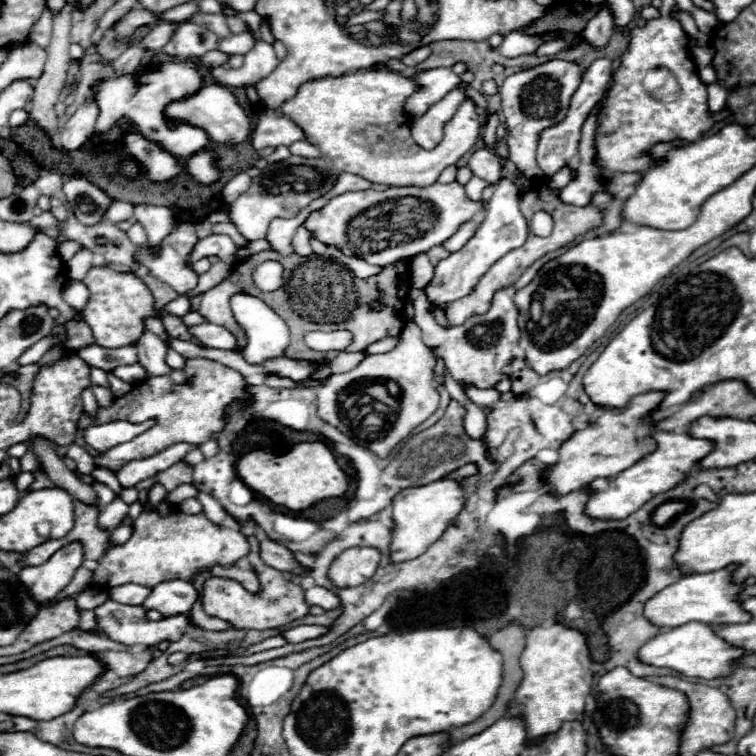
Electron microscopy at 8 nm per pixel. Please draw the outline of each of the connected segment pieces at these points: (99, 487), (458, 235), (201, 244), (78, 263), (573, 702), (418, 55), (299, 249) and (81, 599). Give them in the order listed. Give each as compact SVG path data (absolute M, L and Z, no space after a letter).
M96 481L92 483L92 487L94 487L96 493L98 493L98 501L100 501L98 505L100 505L100 507L104 507L104 505L108 505L110 501L116 499L116 495L114 495L114 491L112 491L110 487L106 487L106 485L102 485L102 483L96 483Z
M468 221L468 223L464 223L450 239L446 239L444 243L442 243L442 247L448 251L448 253L454 253L454 251L458 251L460 247L464 247L466 243L468 243L468 239L474 235L474 231L478 229L478 223L476 221Z
M210 235L204 237L196 243L196 249L192 251L192 263L202 259L202 257L210 257L210 255L218 255L222 261L226 263L234 263L234 253L236 253L236 245L232 241L232 237L228 235Z
M80 249L66 265L68 265L68 273L72 279L82 279L88 269L92 267L92 251L90 249Z
M562 623L532 627L526 635L526 649L520 657L524 679L516 691L512 705L522 703L528 737L536 739L554 733L564 721L574 721L586 703L592 689L592 655L586 643L586 633Z
M424 45L424 47L420 47L420 49L414 49L412 53L408 53L402 61L406 63L406 65L410 65L410 67L414 67L414 65L420 65L428 55L430 55L430 51L432 51L432 45Z
M300 227L300 229L298 229L298 233L296 233L296 237L294 237L292 245L294 245L294 251L296 251L298 255L302 255L302 257L310 257L310 255L312 255L310 237L308 237L308 231L306 231L304 227Z
M90 587L76 595L76 605L78 609L96 609L106 599L108 599L108 591L104 587Z

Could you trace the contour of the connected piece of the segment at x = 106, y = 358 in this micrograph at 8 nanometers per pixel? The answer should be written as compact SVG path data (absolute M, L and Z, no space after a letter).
M90 345L86 349L80 349L78 353L90 367L98 367L104 371L112 371L118 365L130 365L136 363L136 347L120 347L120 349L106 349L100 345Z

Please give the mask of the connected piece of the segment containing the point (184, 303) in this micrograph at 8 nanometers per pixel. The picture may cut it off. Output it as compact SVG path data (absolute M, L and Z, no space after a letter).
M180 295L176 301L168 303L164 311L166 311L166 313L170 313L170 315L176 315L176 317L182 317L182 315L186 315L186 313L190 311L190 307L192 307L190 299L188 299L186 295Z

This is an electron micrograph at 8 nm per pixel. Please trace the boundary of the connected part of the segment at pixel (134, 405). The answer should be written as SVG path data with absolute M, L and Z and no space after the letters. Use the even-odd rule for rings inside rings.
M188 359L186 367L182 371L172 371L168 377L150 377L150 379L134 385L128 395L114 399L114 403L110 407L98 409L96 419L82 415L80 425L78 425L76 443L82 445L94 457L98 467L106 467L116 473L126 463L152 457L174 443L184 441L184 443L200 447L204 441L208 441L212 435L216 435L224 429L224 425L228 421L228 407L232 403L240 403L244 409L252 401L254 401L254 397L248 393L248 383L246 383L244 375L240 375L238 371L234 371L226 365L220 365L216 361L210 361L210 359ZM152 417L156 419L156 425L152 429L144 431L142 435L134 437L128 443L108 449L106 453L98 453L98 451L90 449L84 441L84 429L90 425L110 423L110 421L118 421L118 419L140 423L140 421L152 419Z

